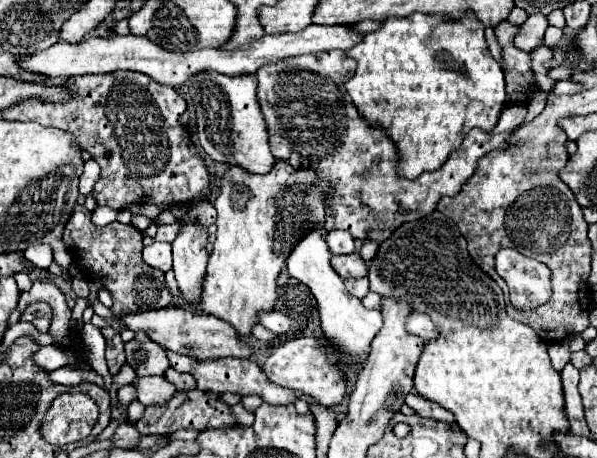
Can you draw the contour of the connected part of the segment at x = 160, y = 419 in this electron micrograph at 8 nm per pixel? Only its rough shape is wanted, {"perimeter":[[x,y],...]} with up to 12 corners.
{"perimeter":[[177,391],[149,405],[134,426],[141,435],[237,425],[217,393]]}

